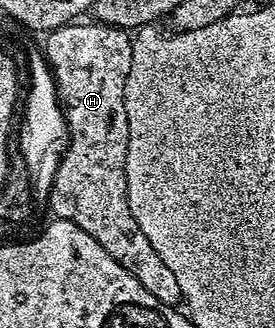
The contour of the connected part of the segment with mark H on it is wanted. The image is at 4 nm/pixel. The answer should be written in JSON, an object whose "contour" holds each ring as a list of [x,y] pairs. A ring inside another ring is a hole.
{"contour":[[[72,21],[66,27],[59,27],[46,36],[47,52],[45,58],[55,80],[55,93],[63,116],[67,118],[67,151],[59,162],[55,174],[55,188],[51,191],[49,208],[51,215],[64,219],[89,233],[121,269],[125,269],[145,290],[153,293],[157,301],[167,307],[175,307],[183,298],[181,288],[177,285],[177,277],[173,277],[173,269],[157,257],[153,245],[149,245],[149,237],[141,233],[137,221],[133,221],[133,213],[129,213],[129,197],[127,196],[127,178],[125,177],[125,153],[127,152],[127,110],[125,109],[125,85],[129,81],[129,65],[133,61],[133,39],[122,27],[110,27],[107,23],[90,21]]]}

